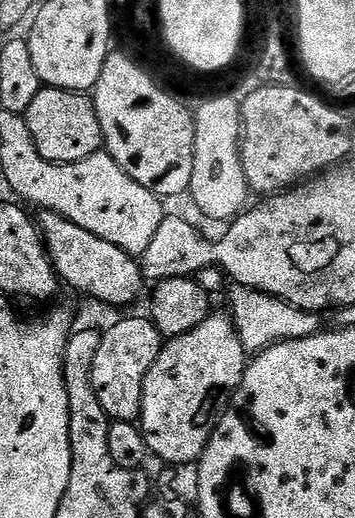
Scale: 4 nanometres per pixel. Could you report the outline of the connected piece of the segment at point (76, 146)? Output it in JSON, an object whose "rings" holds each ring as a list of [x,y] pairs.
{"rings":[[[50,87],[40,88],[37,99],[29,103],[26,114],[29,135],[33,135],[33,143],[37,151],[47,161],[54,165],[64,165],[65,163],[77,163],[81,159],[89,159],[89,155],[100,152],[104,148],[103,132],[101,123],[97,119],[95,102],[87,93],[74,93],[68,89],[53,89]]]}

